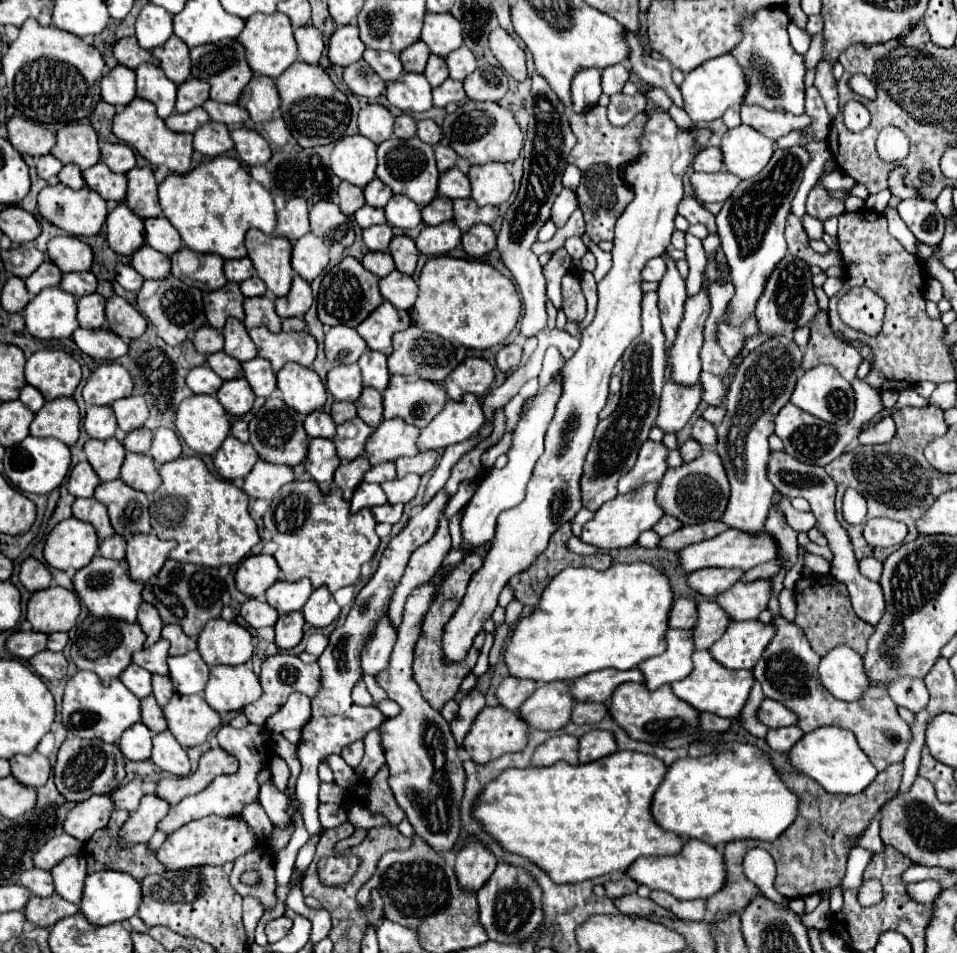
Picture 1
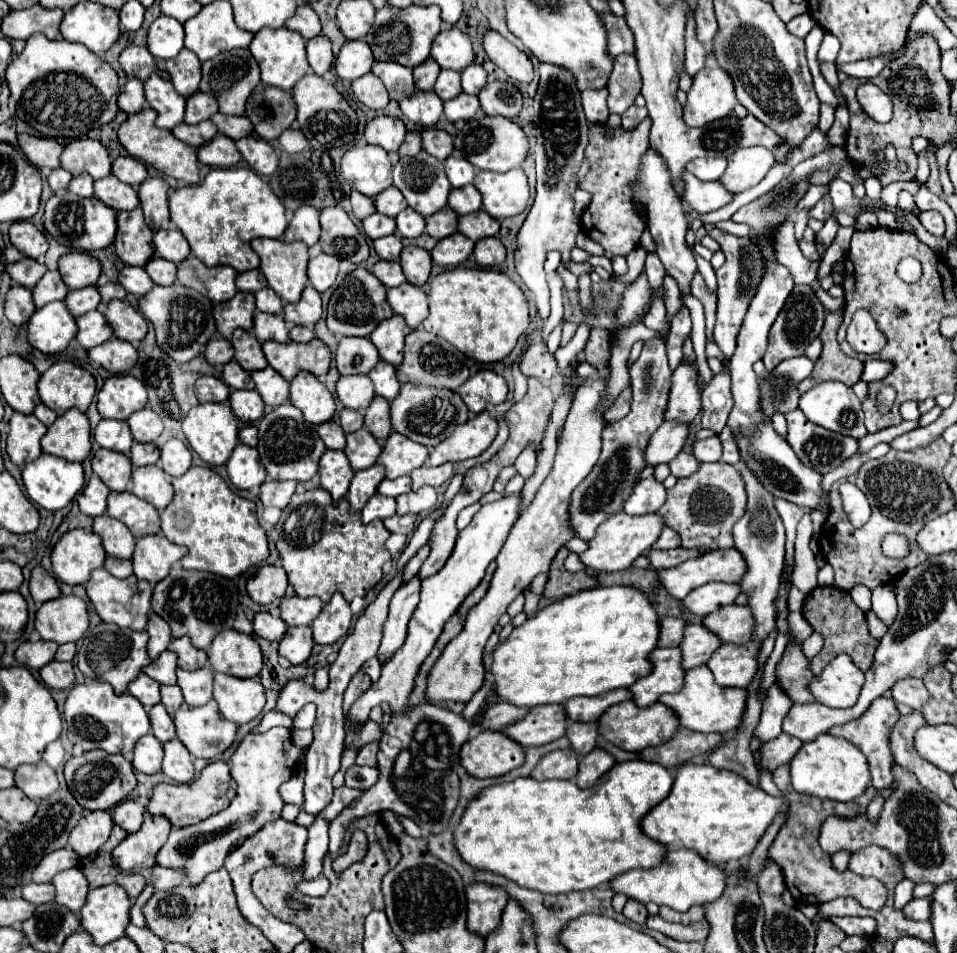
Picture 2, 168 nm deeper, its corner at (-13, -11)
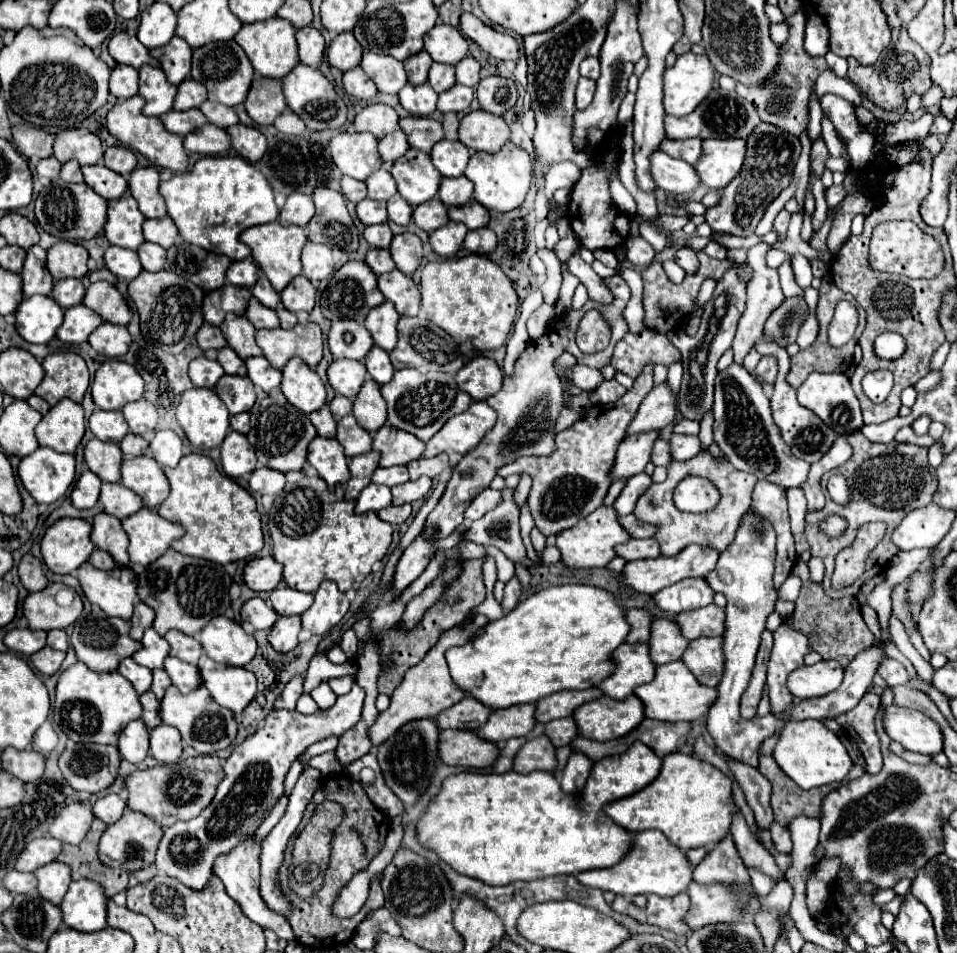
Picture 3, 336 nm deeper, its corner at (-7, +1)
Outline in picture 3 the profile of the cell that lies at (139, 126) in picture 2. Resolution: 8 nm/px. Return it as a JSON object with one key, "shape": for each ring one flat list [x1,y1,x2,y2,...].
{"shape":[[135,95,131,99,125,99,125,101,117,103,107,115,109,133,113,137,117,137,121,143,125,143,127,147,145,155,153,165,163,167,163,169,173,169,177,173,185,173,187,165,189,165,189,159,187,159,185,149,183,149,183,137,179,137,175,133,169,133,157,117,145,117,143,105,145,105,145,99,141,99,141,95]]}

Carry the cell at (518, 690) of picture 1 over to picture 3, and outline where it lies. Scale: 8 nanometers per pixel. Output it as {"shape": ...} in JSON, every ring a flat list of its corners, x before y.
{"shape":[[465,695,459,703,445,709,437,717,437,725,439,725,439,729,471,729,471,731,475,731,483,723,487,723,491,713,493,711,489,711,489,707,481,707,481,703,477,703,477,699,469,699,469,695]]}

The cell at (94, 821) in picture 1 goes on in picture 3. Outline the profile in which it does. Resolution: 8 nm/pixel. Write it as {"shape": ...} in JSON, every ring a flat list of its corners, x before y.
{"shape":[[71,803,53,821,53,825,49,827,49,833,63,843,79,845,85,839,93,821,95,821,95,815,87,803]]}

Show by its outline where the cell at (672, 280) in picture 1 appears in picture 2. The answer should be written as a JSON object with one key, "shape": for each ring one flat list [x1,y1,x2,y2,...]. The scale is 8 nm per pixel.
{"shape":[[647,149,645,155,641,157,641,169,637,175,637,181,633,183,635,187,631,187,635,201,643,207,645,211,645,219,647,219,647,227,657,243,657,255,663,261,665,269,677,279,679,289,683,293,689,291,689,283,691,277,697,271,697,263,693,257,691,247,685,241,685,233,687,233,687,219,685,219,685,211,683,211,683,203,679,201,673,183,671,183,671,175,667,169,665,159,655,151,655,149]]}

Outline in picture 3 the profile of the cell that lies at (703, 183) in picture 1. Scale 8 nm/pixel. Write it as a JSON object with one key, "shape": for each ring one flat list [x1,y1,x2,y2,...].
{"shape":[[661,149,651,155,651,173,659,189,673,195,687,195,695,191,701,183,693,165,665,155]]}

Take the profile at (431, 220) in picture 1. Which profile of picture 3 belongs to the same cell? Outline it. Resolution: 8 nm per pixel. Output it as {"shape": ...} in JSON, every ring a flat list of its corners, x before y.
{"shape":[[435,197,433,201,425,201,425,203,421,203,421,205,415,207,415,211,413,211,413,223,419,229,431,233,431,231,443,227,445,223,449,223,447,207,441,203,439,197]]}

